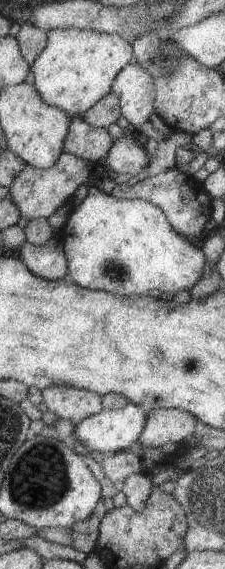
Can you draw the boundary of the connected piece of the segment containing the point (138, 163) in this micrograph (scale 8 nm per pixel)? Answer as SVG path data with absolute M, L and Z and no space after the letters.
M130 137L113 139L107 150L104 162L114 172L135 176L147 164L148 158L143 152L142 145Z

